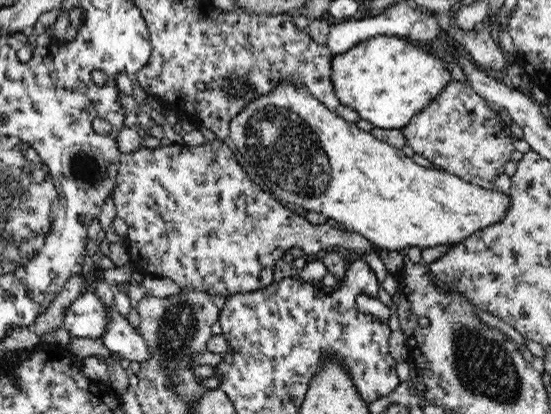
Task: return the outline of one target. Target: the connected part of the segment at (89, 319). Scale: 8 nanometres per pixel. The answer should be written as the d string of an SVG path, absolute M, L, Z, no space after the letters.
M84 291L67 309L61 327L75 338L102 339L107 321L109 316L101 298L95 296L95 292Z

